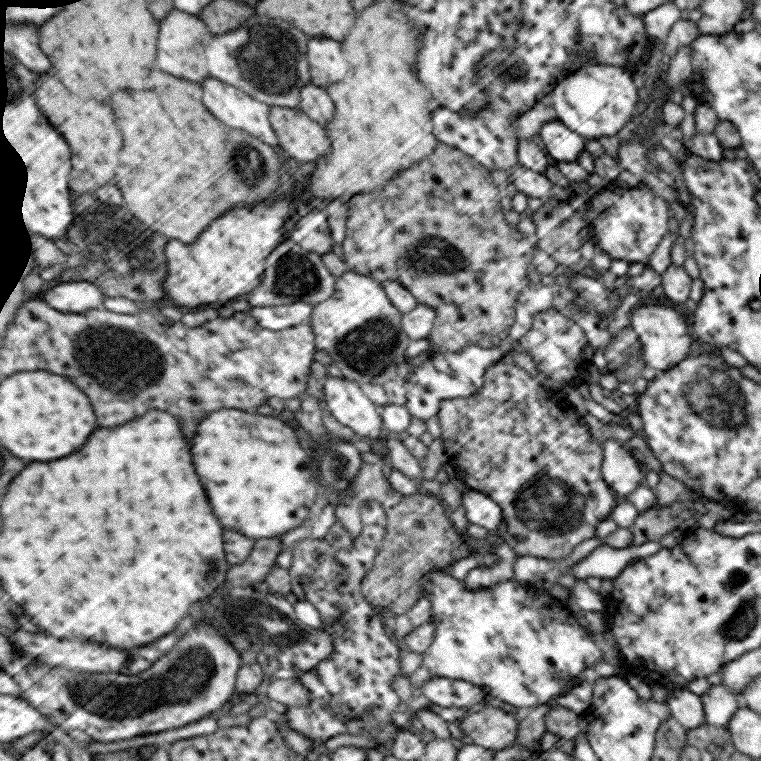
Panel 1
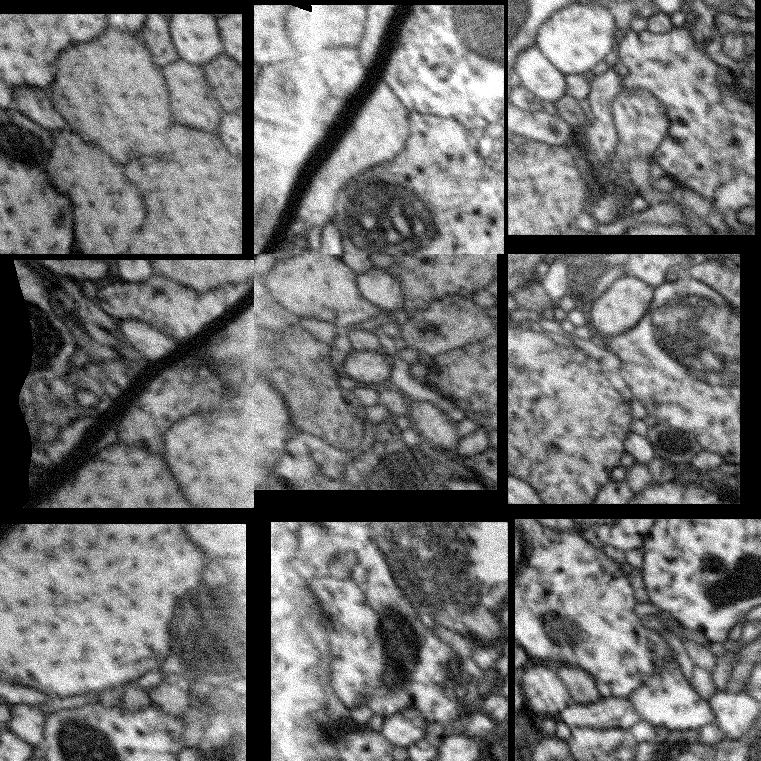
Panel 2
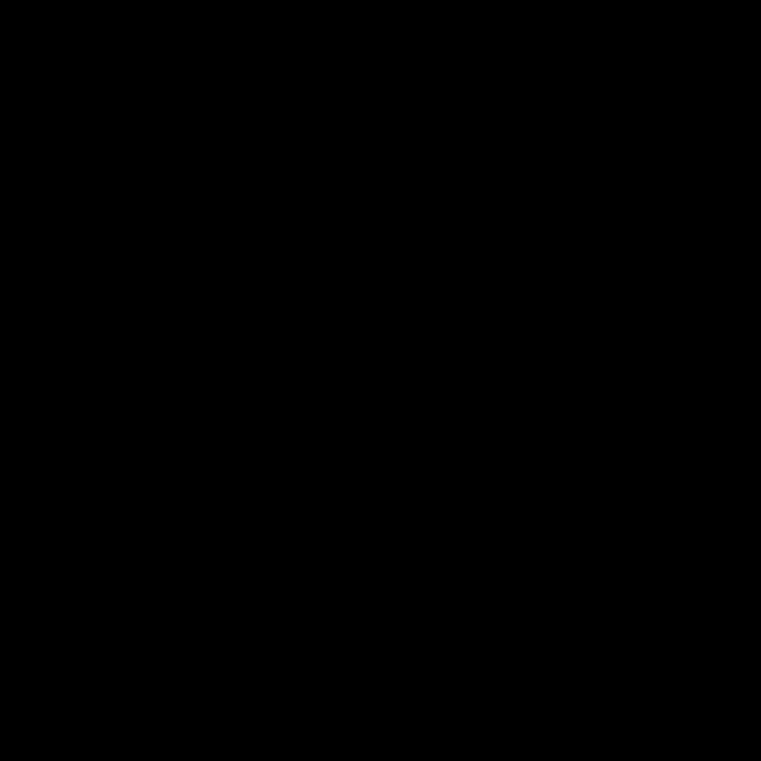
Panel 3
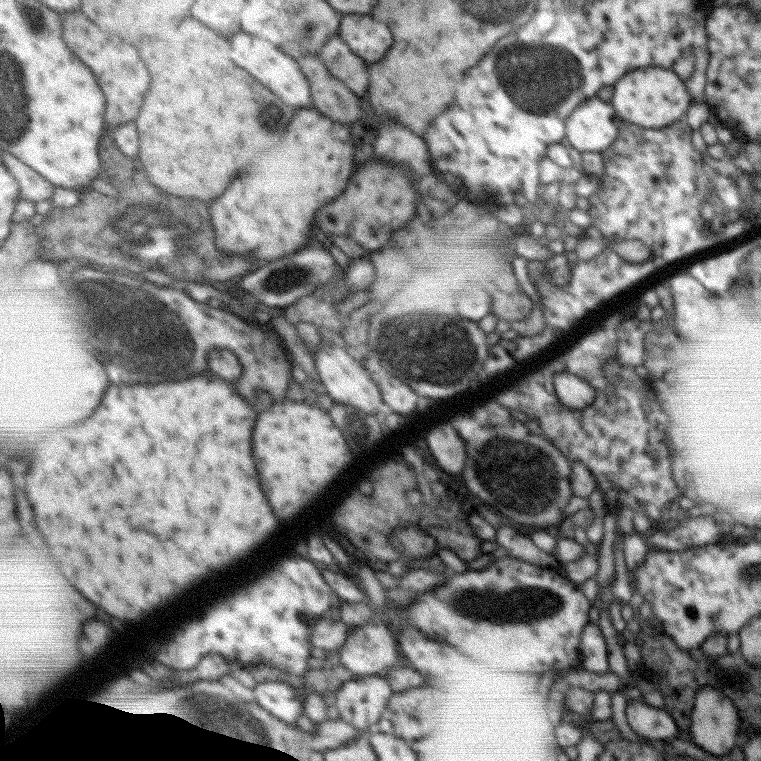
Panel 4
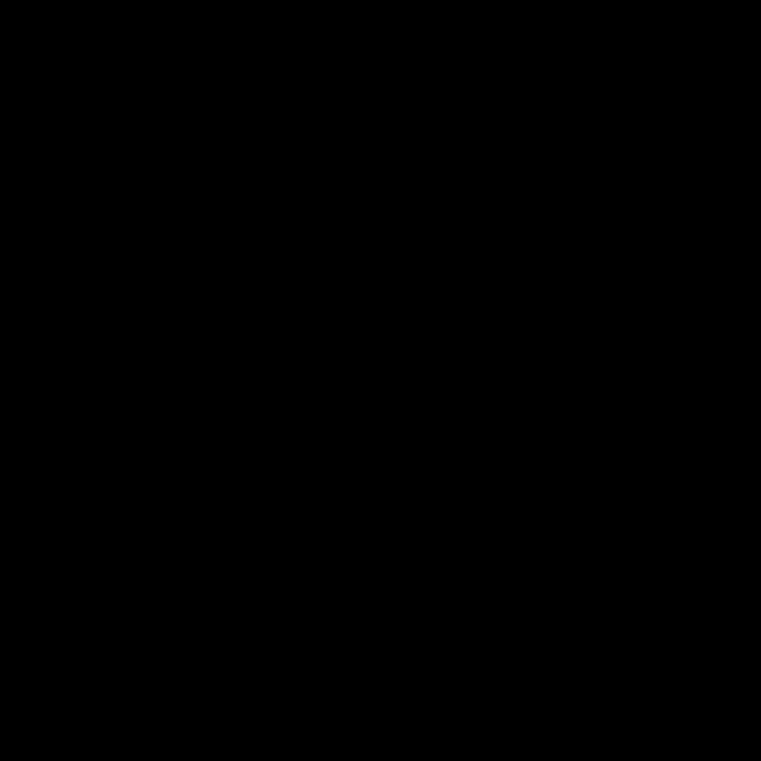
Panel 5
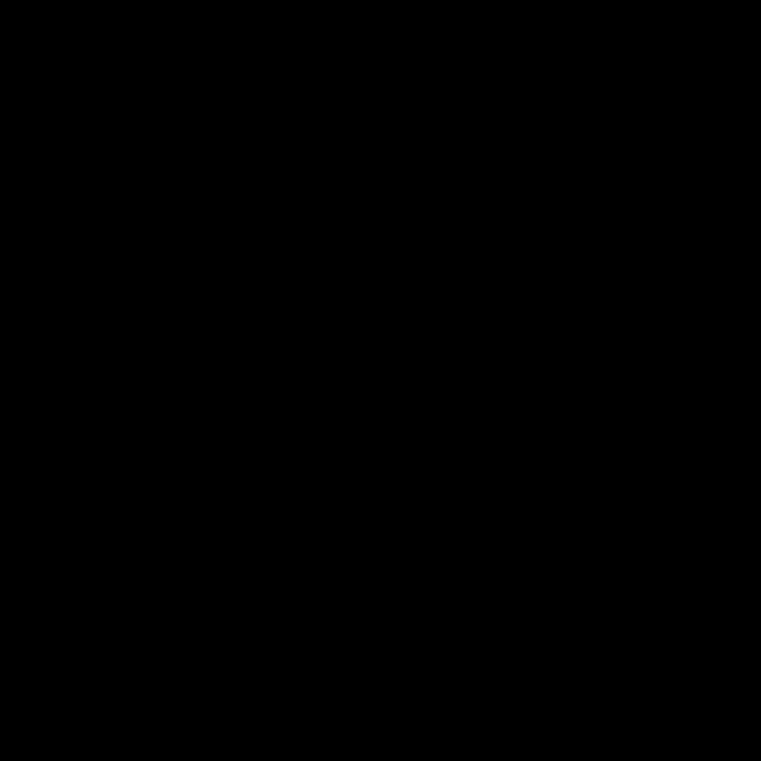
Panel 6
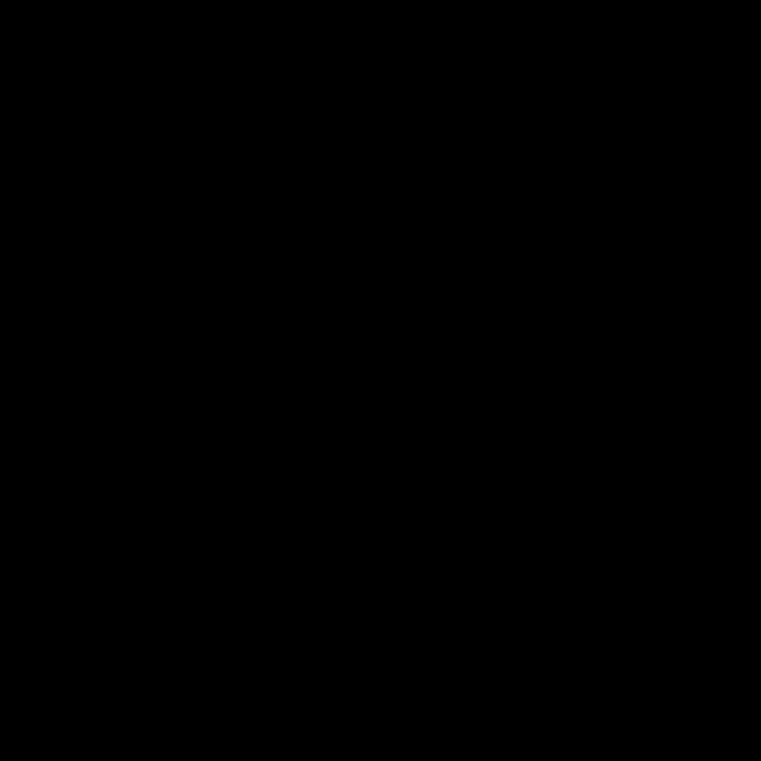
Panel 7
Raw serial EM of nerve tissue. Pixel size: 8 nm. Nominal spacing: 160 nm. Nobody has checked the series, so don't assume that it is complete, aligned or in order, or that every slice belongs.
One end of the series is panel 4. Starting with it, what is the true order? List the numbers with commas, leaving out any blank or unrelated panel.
4, 1, 2

